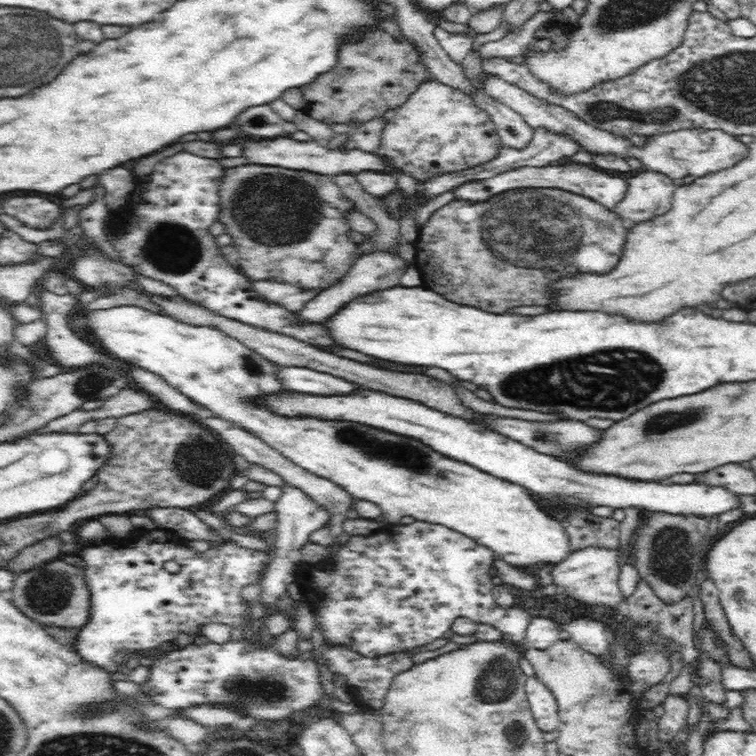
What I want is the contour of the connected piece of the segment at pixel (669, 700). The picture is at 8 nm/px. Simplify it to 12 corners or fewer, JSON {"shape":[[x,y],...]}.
{"shape":[[682,695],[660,704],[658,735],[668,744],[684,730],[690,707]]}

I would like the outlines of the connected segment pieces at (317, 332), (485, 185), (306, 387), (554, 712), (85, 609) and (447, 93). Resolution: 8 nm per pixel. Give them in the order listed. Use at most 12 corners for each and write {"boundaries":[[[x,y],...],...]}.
{"boundaries":[[[164,158],[112,211],[122,265],[218,316],[344,350],[225,259],[226,167]],[[567,162],[520,167],[452,189],[486,202],[513,189],[557,186],[612,210],[627,180]],[[279,367],[288,390],[348,396],[358,384],[310,368]],[[535,676],[524,692],[537,727],[556,732],[555,696]],[[62,560],[16,573],[7,596],[32,620],[84,628],[86,566]],[[419,82],[376,153],[419,181],[502,147],[462,90]]]}

